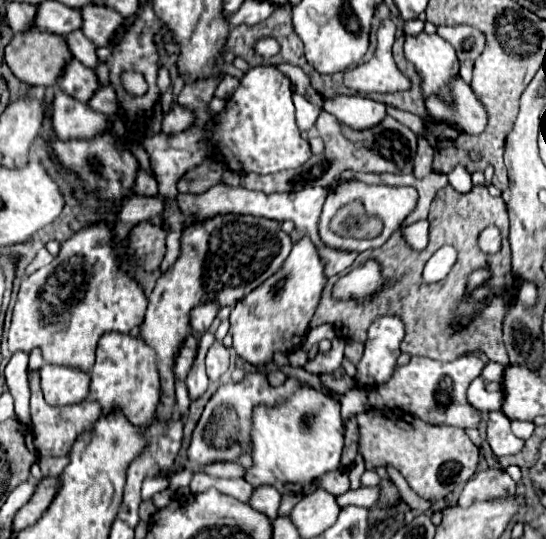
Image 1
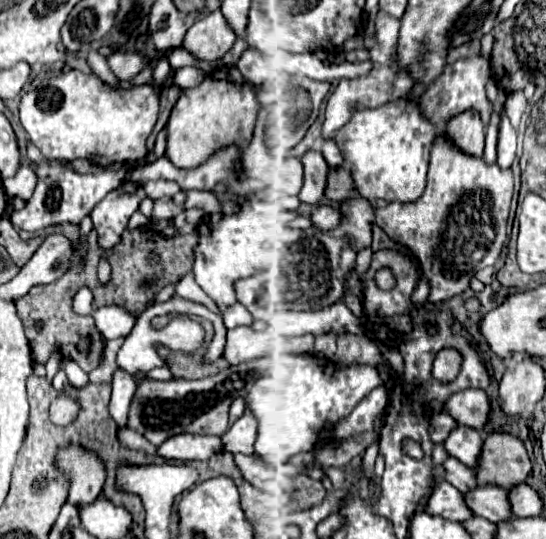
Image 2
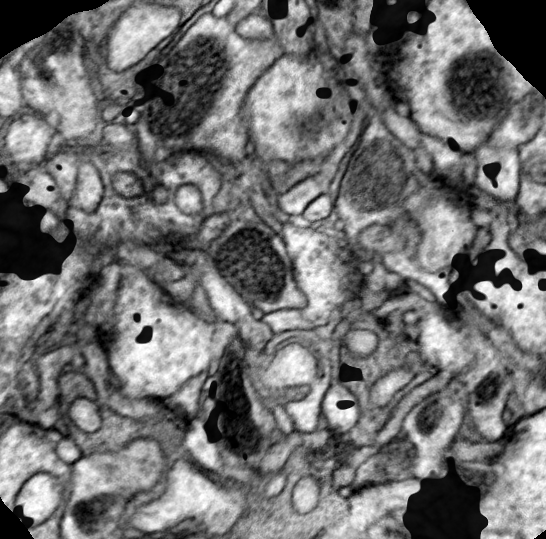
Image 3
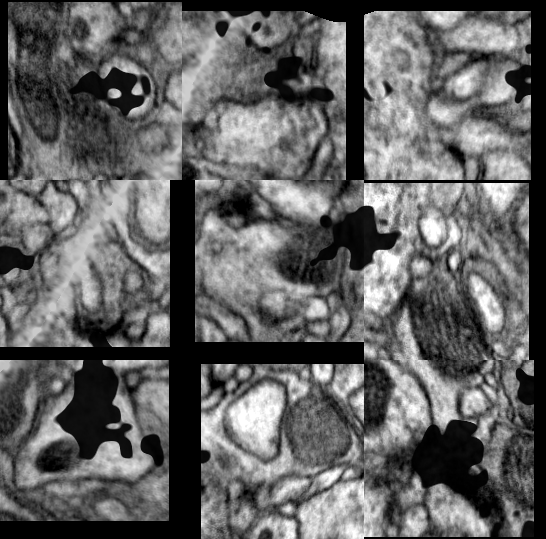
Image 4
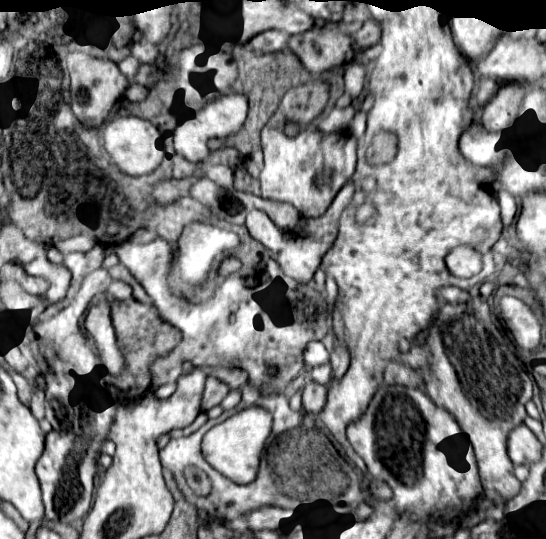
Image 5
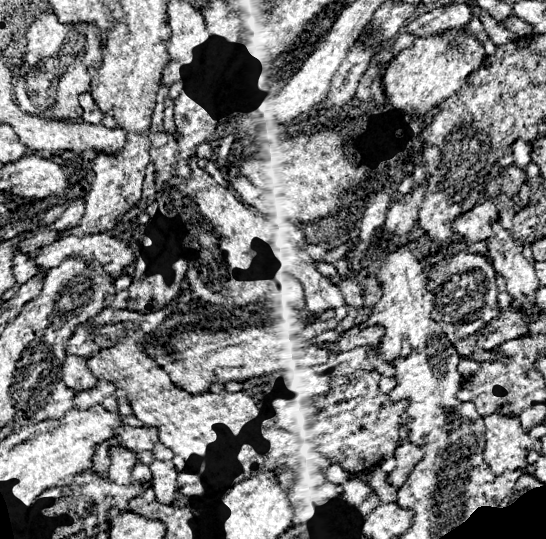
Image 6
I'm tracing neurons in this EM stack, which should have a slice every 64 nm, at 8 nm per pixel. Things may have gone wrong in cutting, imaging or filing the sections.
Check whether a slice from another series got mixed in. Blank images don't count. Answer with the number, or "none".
6

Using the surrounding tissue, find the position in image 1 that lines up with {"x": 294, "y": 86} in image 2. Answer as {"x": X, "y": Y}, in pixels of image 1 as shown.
{"x": 213, "y": 456}

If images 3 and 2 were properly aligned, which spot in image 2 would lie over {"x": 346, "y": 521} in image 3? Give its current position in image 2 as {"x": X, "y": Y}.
{"x": 16, "y": 389}

